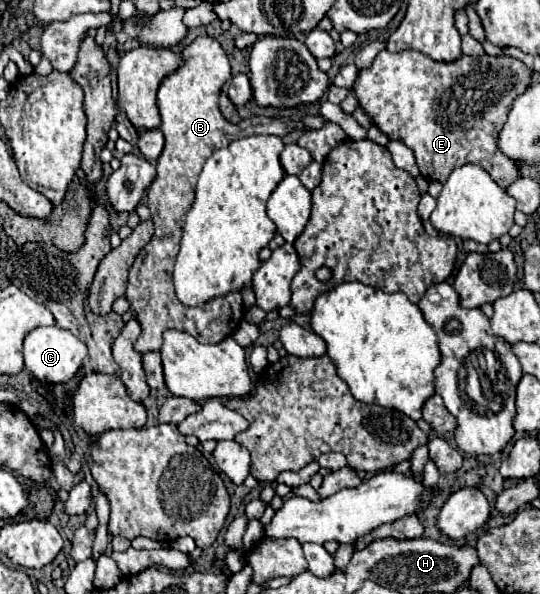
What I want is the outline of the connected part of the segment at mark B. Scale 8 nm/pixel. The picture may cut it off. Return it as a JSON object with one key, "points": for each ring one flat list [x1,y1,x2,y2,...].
{"points":[[198,36,190,46,182,50,182,66,176,68,172,74,168,74,158,88,158,108,162,116,160,130,166,136,166,144,156,162,156,178,146,192,146,206,152,212,156,232,152,240,136,256,130,268,126,292,126,298,130,300,132,310,142,326,142,334,134,342,136,352,160,350,162,334,168,328,188,332,198,342,204,344,218,344,226,336,232,336,242,322,244,308,242,296,238,292,228,294,224,298,214,298,212,302,208,302,208,306,202,308,186,308,178,302,172,286,172,262,176,260,180,248,184,216,194,202,196,178,200,176,204,162,214,154,214,150,228,146,232,142,232,136,234,138,242,134,284,136,292,128,304,126,312,130,322,126,320,116,304,116,304,120,296,124,290,120,270,120,260,116,256,120,242,120,240,124,226,122,220,112,218,98,228,78,230,78,230,62,220,42,212,36]]}

